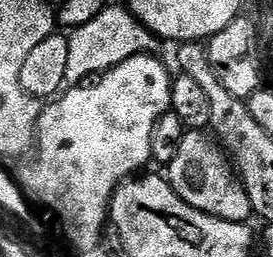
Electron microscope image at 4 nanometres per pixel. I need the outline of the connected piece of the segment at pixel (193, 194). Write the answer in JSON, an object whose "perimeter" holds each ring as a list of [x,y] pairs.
{"perimeter":[[[185,131],[182,142],[178,146],[178,154],[174,154],[172,163],[167,165],[166,179],[187,204],[214,218],[239,224],[253,219],[254,213],[244,184],[234,171],[224,149],[211,135]]]}

